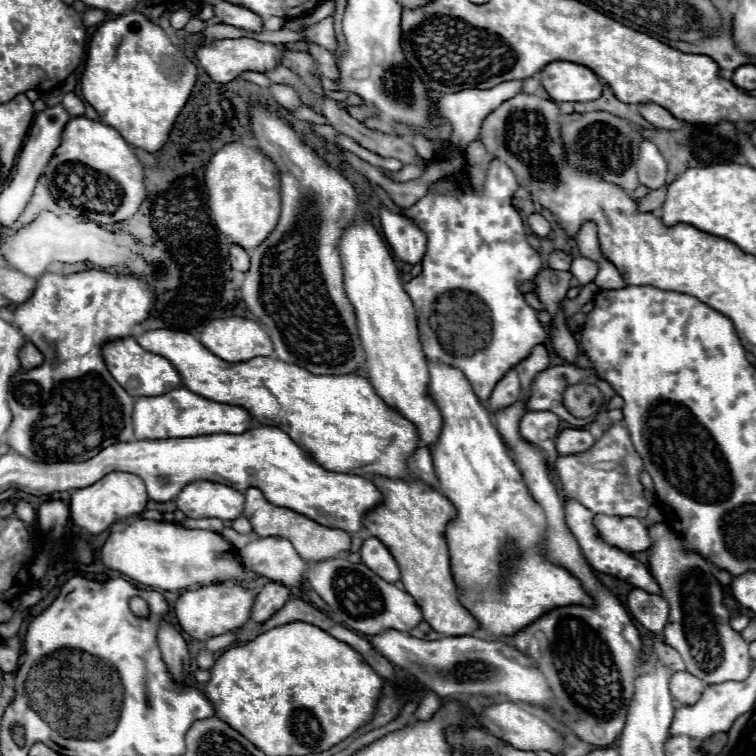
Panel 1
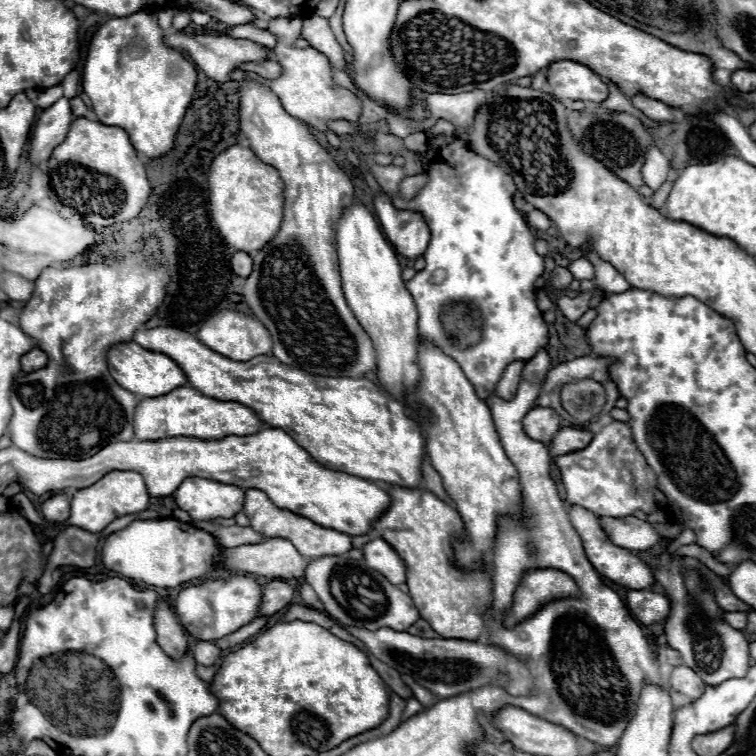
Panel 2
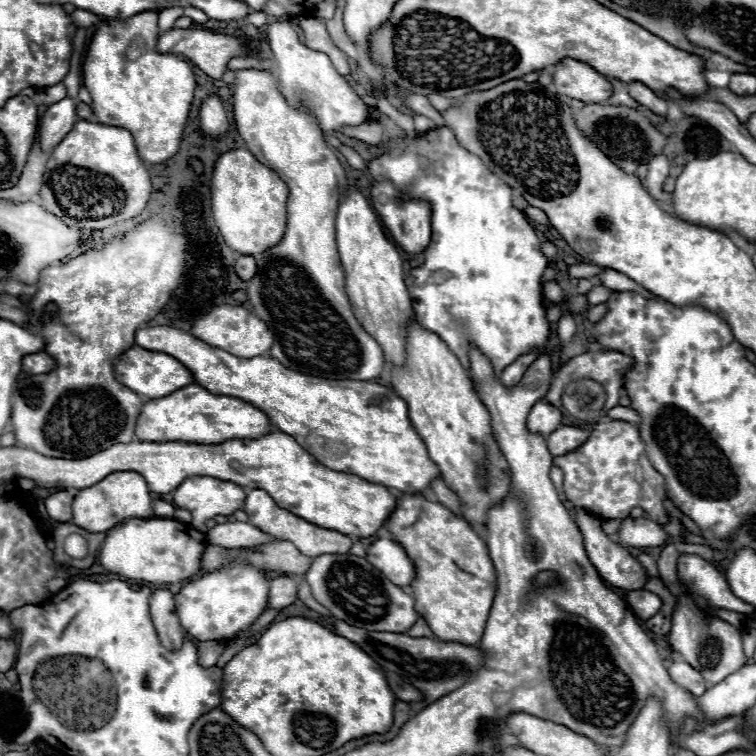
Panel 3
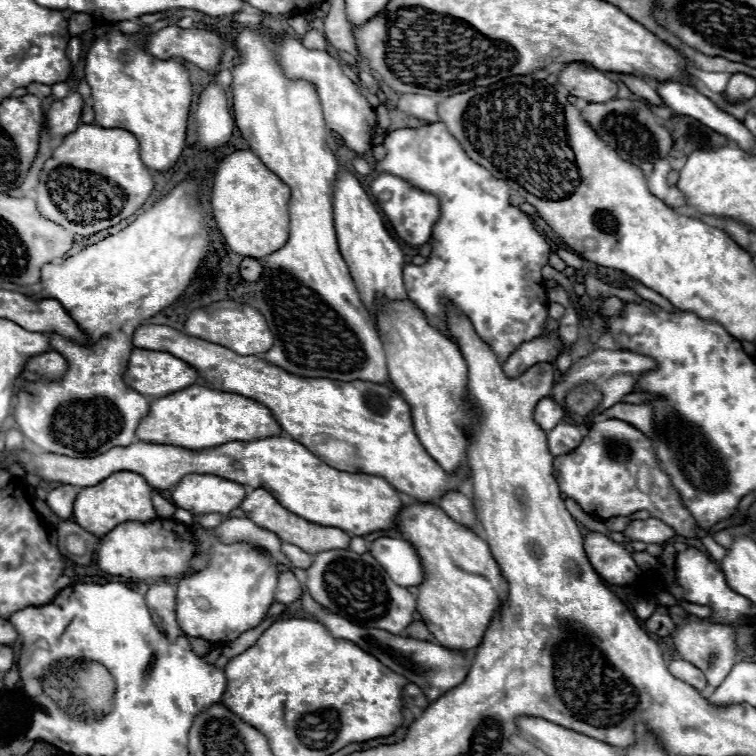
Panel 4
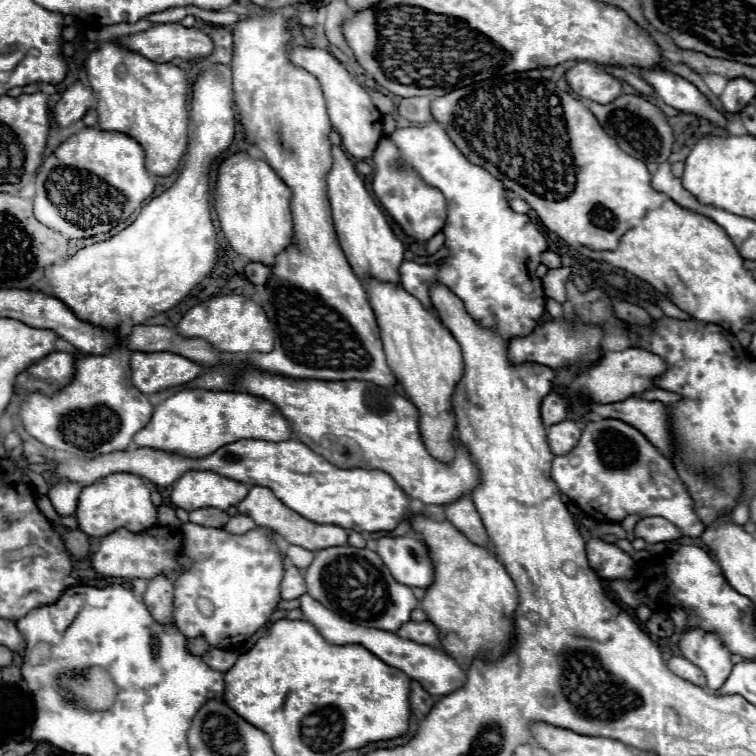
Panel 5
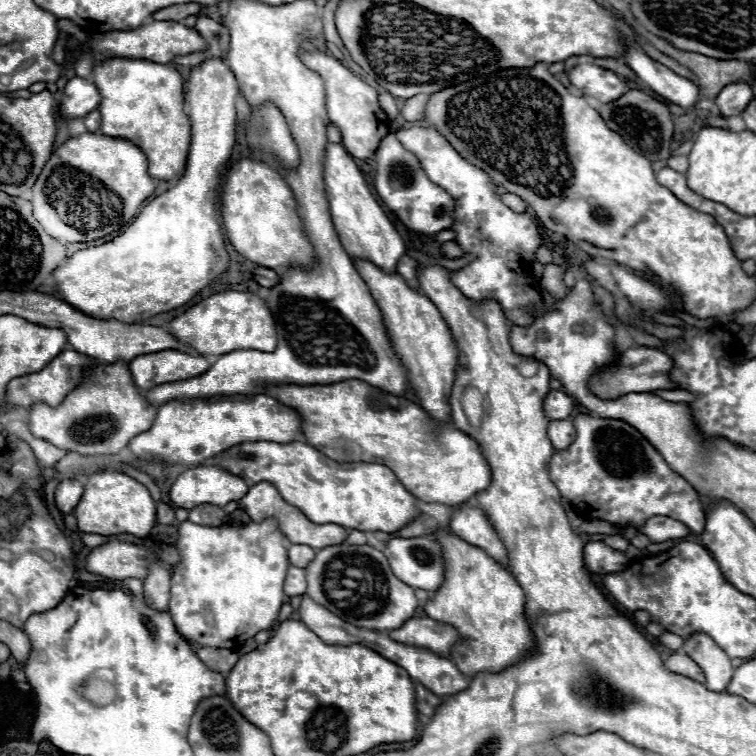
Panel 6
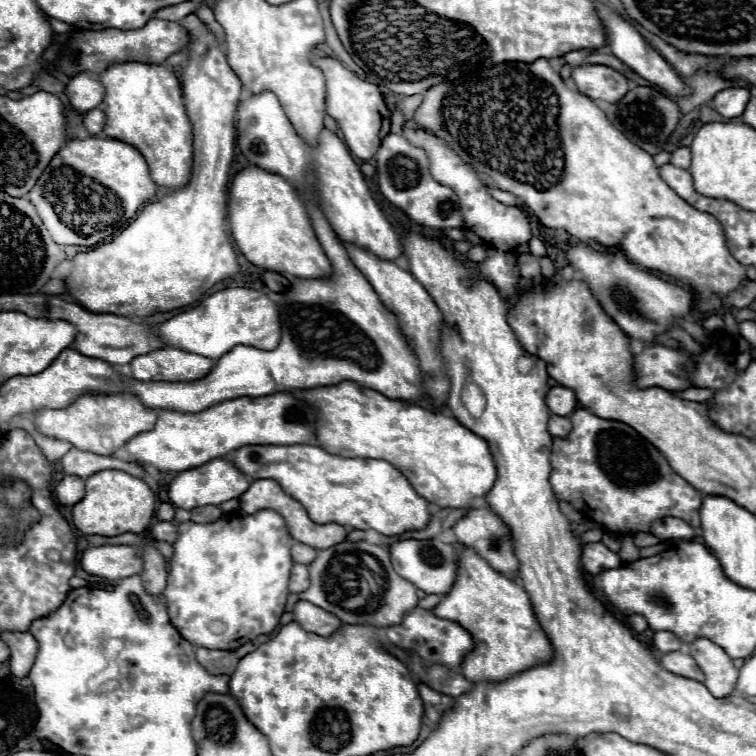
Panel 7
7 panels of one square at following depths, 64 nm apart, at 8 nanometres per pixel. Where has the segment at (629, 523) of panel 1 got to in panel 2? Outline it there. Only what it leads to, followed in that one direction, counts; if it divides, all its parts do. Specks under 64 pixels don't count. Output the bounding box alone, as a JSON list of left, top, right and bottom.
[600,516,662,550]

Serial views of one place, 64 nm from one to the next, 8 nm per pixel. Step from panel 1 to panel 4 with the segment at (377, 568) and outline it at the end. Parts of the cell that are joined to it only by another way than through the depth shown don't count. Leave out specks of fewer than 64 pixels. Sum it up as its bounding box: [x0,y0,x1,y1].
[370,538,424,586]

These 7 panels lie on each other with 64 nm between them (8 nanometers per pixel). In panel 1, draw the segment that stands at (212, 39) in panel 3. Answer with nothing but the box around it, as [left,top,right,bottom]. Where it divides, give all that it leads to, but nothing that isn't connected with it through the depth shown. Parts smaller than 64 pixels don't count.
[196,38,284,82]

